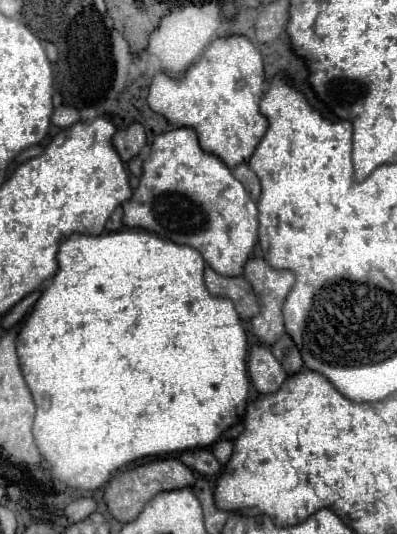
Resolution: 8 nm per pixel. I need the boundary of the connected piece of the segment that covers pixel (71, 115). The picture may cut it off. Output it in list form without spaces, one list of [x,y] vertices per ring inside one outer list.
[[[68,105],[58,107],[58,109],[54,111],[54,115],[52,115],[52,123],[54,123],[56,127],[62,127],[62,129],[66,129],[66,127],[78,123],[78,121],[80,121],[80,113],[78,113],[78,109],[68,107]]]

